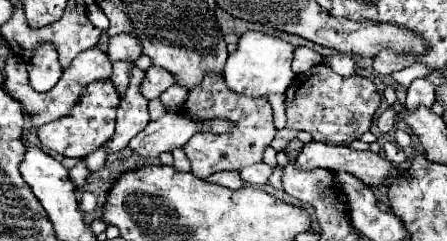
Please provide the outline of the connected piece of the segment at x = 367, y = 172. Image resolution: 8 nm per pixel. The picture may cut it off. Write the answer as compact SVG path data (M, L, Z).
M322 142L304 144L304 148L294 158L294 166L298 170L330 168L336 172L350 172L364 180L368 186L378 186L394 174L392 164L372 150L356 152L348 146L332 146Z

